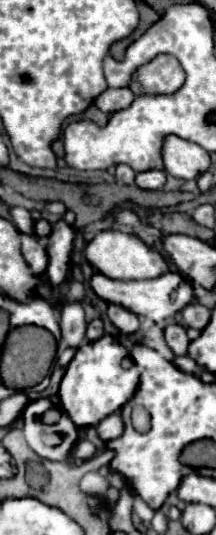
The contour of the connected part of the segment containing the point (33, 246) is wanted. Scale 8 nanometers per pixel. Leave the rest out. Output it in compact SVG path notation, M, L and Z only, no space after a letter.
M22 235L22 255L34 275L42 275L48 265L48 255L46 249L36 241L34 235Z

